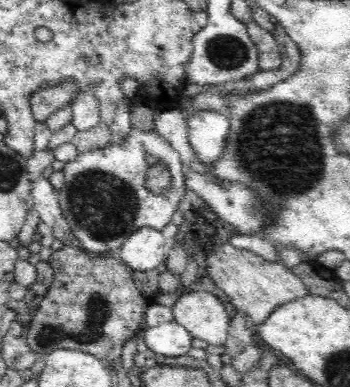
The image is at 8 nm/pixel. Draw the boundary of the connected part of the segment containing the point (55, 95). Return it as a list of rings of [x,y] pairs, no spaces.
[[[72,82],[60,83],[59,87],[38,90],[30,94],[30,106],[35,119],[40,122],[45,120],[56,110],[71,102],[73,84]]]

